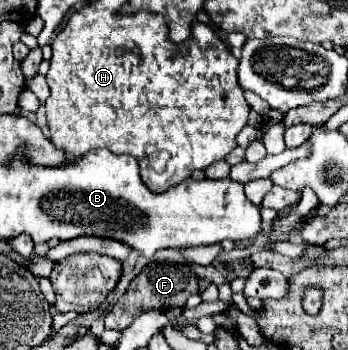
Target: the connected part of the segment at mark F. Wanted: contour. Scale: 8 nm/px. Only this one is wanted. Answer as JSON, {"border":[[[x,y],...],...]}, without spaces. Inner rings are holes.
{"border":[[[150,262],[144,266],[144,270],[130,282],[126,294],[114,304],[114,308],[106,314],[106,330],[124,330],[128,328],[136,316],[148,310],[166,310],[172,306],[184,306],[190,294],[198,292],[198,278],[188,266],[174,264],[174,262]]]}

